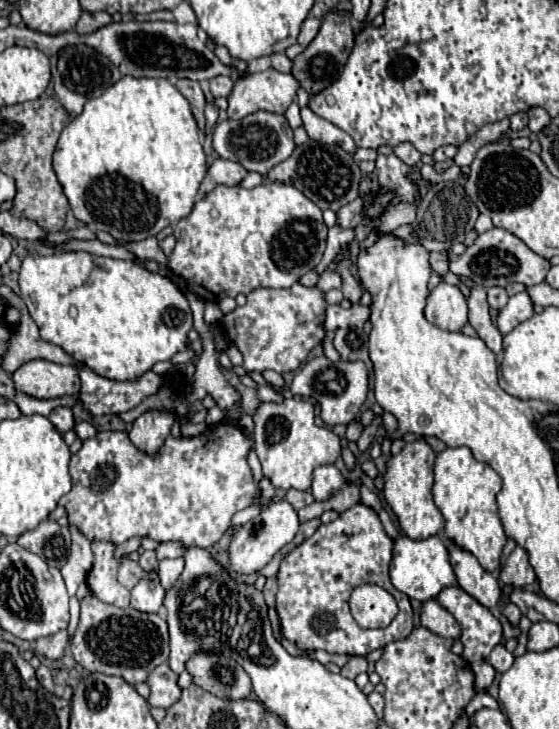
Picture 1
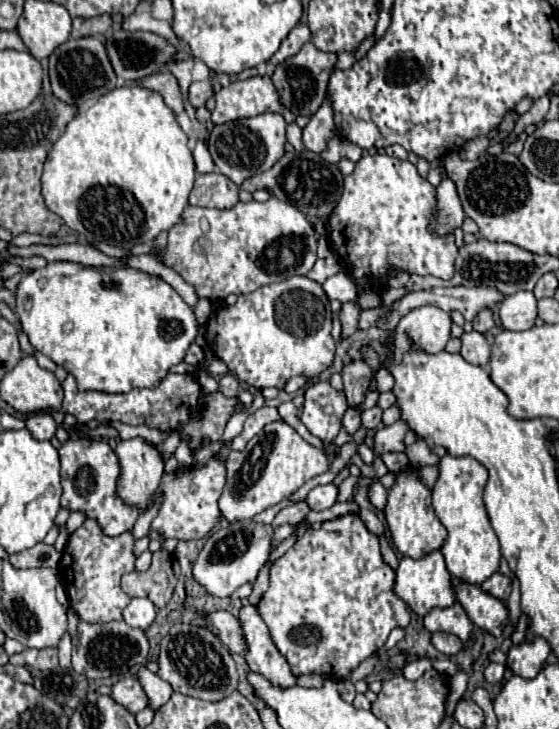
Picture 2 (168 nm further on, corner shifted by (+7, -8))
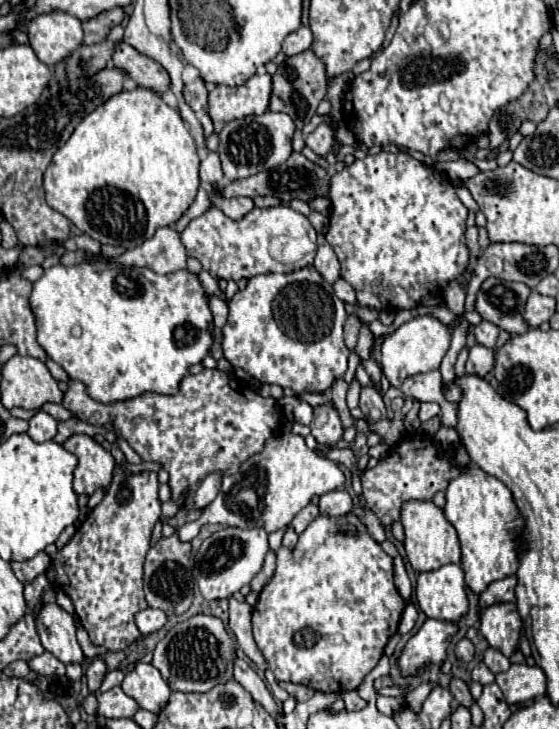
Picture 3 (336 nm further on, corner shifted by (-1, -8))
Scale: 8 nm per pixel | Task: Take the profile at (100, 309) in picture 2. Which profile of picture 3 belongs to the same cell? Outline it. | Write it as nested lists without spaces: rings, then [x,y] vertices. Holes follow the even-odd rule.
[[[84,262],[84,264],[76,264],[76,266],[52,266],[44,272],[44,276],[34,282],[32,288],[32,296],[30,296],[30,306],[32,312],[36,316],[36,326],[38,326],[38,344],[46,350],[46,354],[60,364],[66,374],[72,380],[78,380],[86,386],[88,394],[92,398],[96,398],[98,402],[122,402],[128,398],[136,398],[140,394],[146,392],[154,392],[154,394],[176,394],[180,380],[188,374],[188,368],[192,364],[198,364],[206,358],[206,354],[212,348],[212,312],[208,306],[208,294],[202,286],[202,282],[198,280],[198,274],[190,272],[190,270],[178,270],[172,274],[156,274],[148,268],[126,268],[126,266],[118,266],[118,264],[108,264],[108,262]]]

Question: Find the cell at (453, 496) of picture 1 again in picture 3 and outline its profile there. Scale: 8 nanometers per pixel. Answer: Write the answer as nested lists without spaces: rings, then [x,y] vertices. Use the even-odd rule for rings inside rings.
[[[478,466],[468,468],[462,476],[448,484],[444,514],[458,532],[462,544],[462,570],[472,592],[480,594],[492,582],[516,574],[520,550],[518,542],[524,530],[524,520],[520,518],[512,492],[498,478],[484,474]]]

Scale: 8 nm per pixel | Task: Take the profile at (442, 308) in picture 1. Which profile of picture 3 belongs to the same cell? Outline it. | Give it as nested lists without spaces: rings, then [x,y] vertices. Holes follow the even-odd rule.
[[[418,316],[406,324],[402,324],[394,334],[390,334],[382,342],[382,354],[380,354],[382,374],[388,378],[390,386],[400,388],[400,384],[408,376],[438,370],[448,346],[450,346],[448,328],[440,320],[436,320],[434,316]]]

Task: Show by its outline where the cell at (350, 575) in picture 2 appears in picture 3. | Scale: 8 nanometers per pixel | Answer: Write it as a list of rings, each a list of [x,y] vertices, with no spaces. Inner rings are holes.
[[[318,516],[300,536],[294,550],[280,548],[276,552],[276,570],[262,588],[252,612],[252,630],[276,682],[304,684],[322,692],[356,690],[364,676],[378,664],[384,646],[398,630],[400,614],[406,602],[394,586],[392,558],[370,538],[366,526],[354,516],[330,518]],[[338,526],[356,526],[358,536],[338,534]]]

